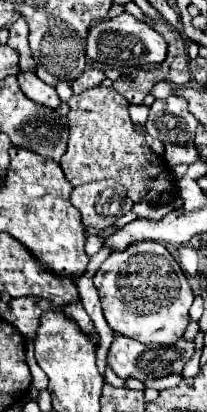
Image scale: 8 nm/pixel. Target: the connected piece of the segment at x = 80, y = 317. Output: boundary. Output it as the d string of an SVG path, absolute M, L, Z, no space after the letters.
M80 301L65 306L63 311L66 315L73 318L78 323L81 330L86 333L90 339L92 339L97 345L100 344L100 336L98 336L91 318L84 310L84 307Z

